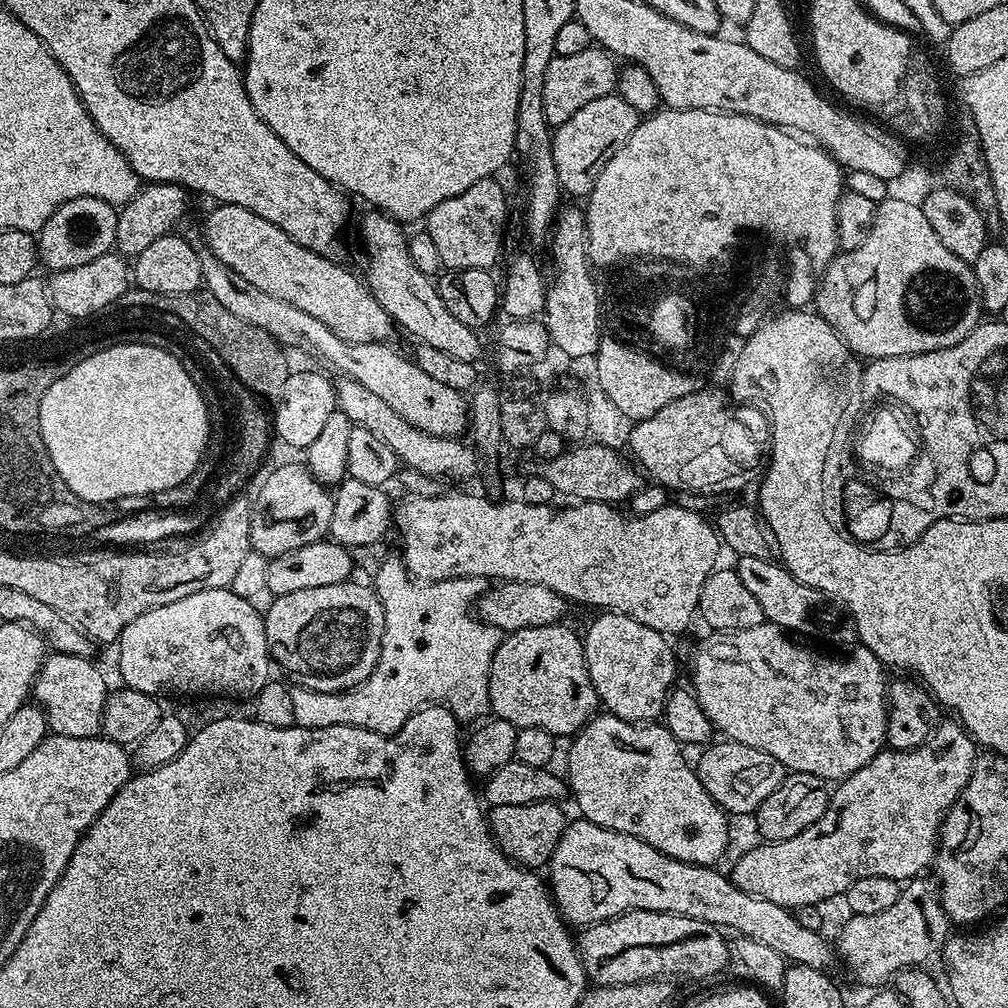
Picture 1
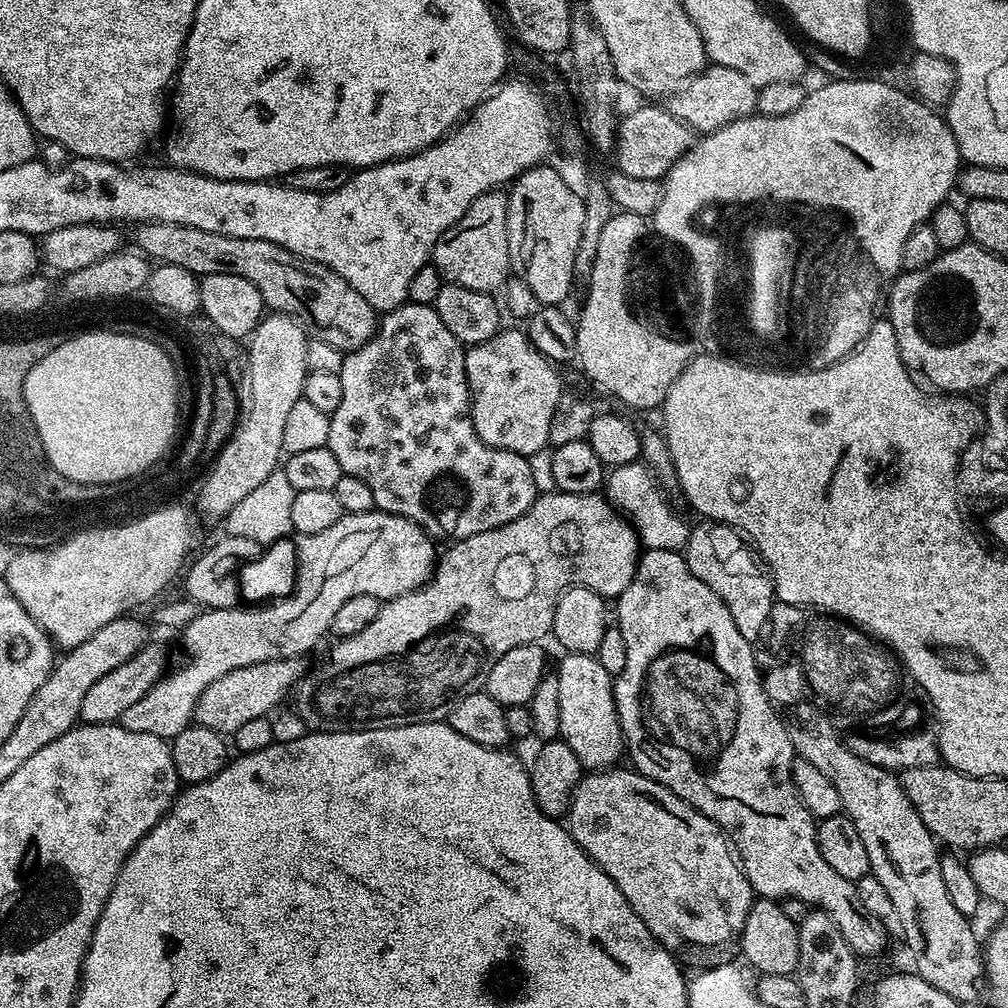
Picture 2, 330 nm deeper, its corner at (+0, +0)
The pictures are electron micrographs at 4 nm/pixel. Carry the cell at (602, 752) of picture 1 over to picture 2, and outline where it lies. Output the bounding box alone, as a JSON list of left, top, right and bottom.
[558,652,626,770]

